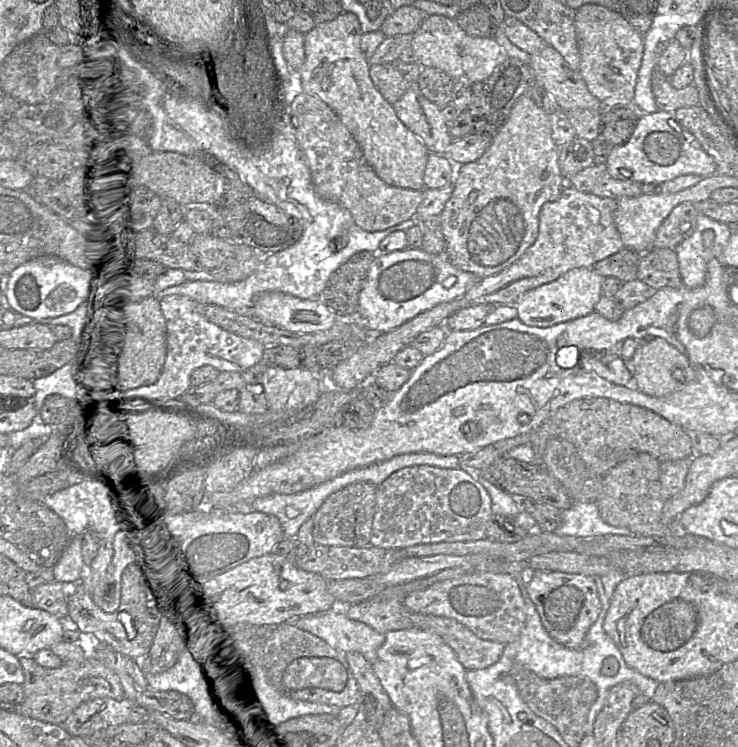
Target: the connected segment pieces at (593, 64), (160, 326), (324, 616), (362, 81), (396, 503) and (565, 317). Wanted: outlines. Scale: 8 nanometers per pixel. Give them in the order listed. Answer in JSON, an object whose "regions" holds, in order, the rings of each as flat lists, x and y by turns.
{"regions":[[[597,4,576,10,576,36,581,56,580,74,603,108,633,104,638,72,644,54,644,35,619,13]],[[152,297,101,305,99,310,77,331,73,349,65,364,67,378,86,390,138,388,155,383,164,366,167,353,166,320,160,300]],[[341,607,286,623,293,623,295,627,317,636,341,653,358,652,372,664,377,658,377,650,385,641,385,635,348,618]],[[343,12,334,20,316,24,304,34,305,62,299,71,303,93,318,96,340,118,354,137,367,163,386,184,399,188,424,190,423,174,430,151,397,117,394,106,378,91,371,80,370,63,360,43,364,33,357,16]],[[428,465,405,467,377,486,370,544,383,549,402,549,420,544,475,541,485,538,487,524,493,516,490,495,466,470]],[[575,268,556,280,525,292,516,302,517,319,527,326,546,328,583,317,594,311,605,277,592,268]]]}

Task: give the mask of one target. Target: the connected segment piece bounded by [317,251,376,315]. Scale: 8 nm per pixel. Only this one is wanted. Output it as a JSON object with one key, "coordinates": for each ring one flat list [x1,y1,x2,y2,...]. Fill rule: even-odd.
{"coordinates":[[368,251,354,254,331,274,317,298,336,314,357,312,359,293,375,257,376,253]]}

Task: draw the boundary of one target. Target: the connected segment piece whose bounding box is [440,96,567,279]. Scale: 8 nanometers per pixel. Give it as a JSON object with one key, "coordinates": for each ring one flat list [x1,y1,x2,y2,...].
{"coordinates":[[520,97,513,106,507,121,493,134,492,141,483,155,473,162,455,166,452,195,440,214,441,230,446,243,445,253,447,259,454,267,462,271,473,273,480,279,497,274,506,269,515,263,536,241,539,228,539,213,542,206,547,202,557,200,566,185,566,180,559,166,559,147,551,136,550,115,538,107,531,97]]}

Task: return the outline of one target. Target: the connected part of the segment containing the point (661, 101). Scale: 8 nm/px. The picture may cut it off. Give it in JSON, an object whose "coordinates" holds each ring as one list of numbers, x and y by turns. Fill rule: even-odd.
{"coordinates":[[656,68,651,77,651,88,658,110,675,112,679,108,699,105,699,93,691,84,682,89,675,89,660,69]]}

